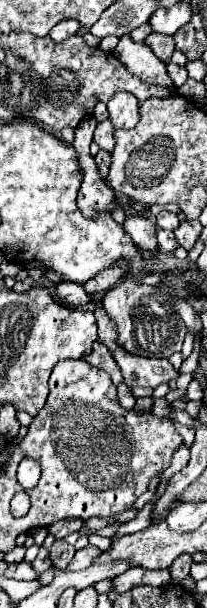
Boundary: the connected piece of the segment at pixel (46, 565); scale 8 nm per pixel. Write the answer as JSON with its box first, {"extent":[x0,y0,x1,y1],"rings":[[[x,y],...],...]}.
{"extent":[33,548,53,574],"rings":[[[39,548],[39,554],[37,558],[33,560],[33,568],[37,574],[43,574],[45,570],[49,570],[53,564],[51,564],[51,558],[49,558],[49,550],[47,548]]]}

